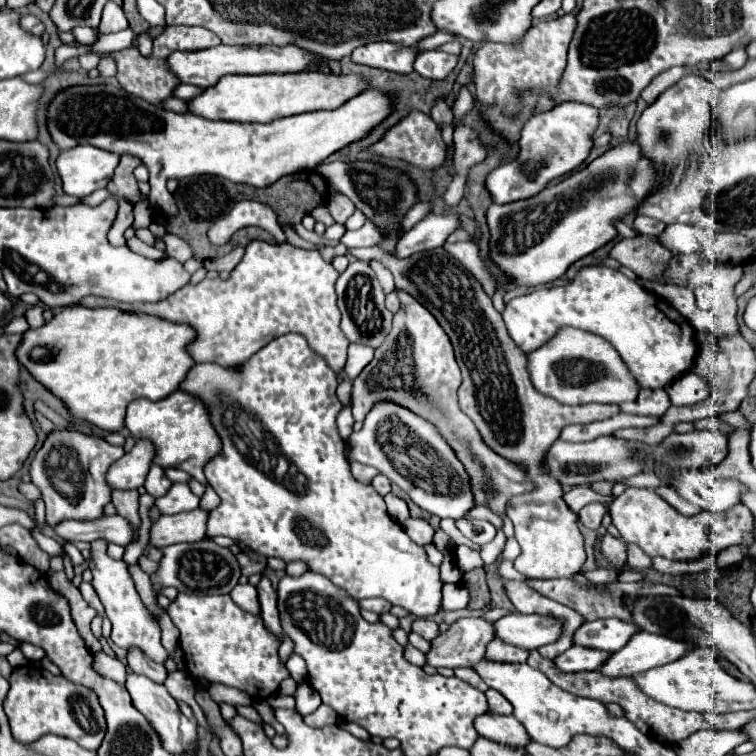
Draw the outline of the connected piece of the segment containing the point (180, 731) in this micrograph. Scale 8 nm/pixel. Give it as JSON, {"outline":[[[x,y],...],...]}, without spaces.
{"outline":[[[128,674],[128,678],[126,678],[126,690],[128,690],[130,698],[132,698],[132,704],[134,704],[134,706],[150,720],[150,724],[156,728],[156,732],[160,734],[162,744],[164,744],[164,748],[166,748],[168,752],[178,754],[178,752],[186,752],[186,750],[190,750],[190,748],[196,748],[196,738],[198,738],[198,734],[196,734],[196,722],[188,720],[188,718],[180,712],[176,700],[168,694],[168,690],[166,690],[162,684],[156,684],[156,682],[152,682],[150,678],[144,678],[144,676],[140,676],[140,674]]]}

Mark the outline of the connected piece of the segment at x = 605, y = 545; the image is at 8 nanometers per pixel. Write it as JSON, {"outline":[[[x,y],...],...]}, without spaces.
{"outline":[[[606,534],[601,543],[602,552],[606,560],[613,566],[620,567],[627,560],[626,545],[618,538]]]}

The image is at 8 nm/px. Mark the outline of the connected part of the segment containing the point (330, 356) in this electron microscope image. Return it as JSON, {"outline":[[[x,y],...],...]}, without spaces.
{"outline":[[[254,240],[246,246],[246,254],[244,254],[242,262],[236,266],[236,270],[232,270],[228,280],[204,278],[198,284],[188,284],[188,286],[176,290],[176,294],[172,294],[172,296],[164,298],[164,302],[156,302],[156,304],[146,304],[146,302],[124,304],[124,302],[112,302],[108,298],[96,298],[96,296],[82,298],[80,304],[88,306],[88,308],[112,306],[112,308],[120,308],[124,312],[146,312],[146,314],[154,314],[160,318],[168,318],[172,322],[186,322],[198,332],[196,342],[190,346],[192,358],[196,362],[212,362],[212,364],[220,364],[220,366],[244,364],[252,354],[256,354],[262,346],[266,346],[276,336],[282,336],[288,332],[298,332],[298,334],[306,336],[312,350],[318,352],[320,356],[324,356],[328,366],[332,366],[332,370],[338,374],[346,364],[346,348],[350,344],[340,330],[340,310],[336,306],[336,294],[334,294],[334,282],[338,276],[340,274],[332,268],[332,264],[324,262],[320,252],[316,252],[316,250],[304,250],[304,248],[296,248],[292,244],[276,244],[274,246],[268,242]]]}

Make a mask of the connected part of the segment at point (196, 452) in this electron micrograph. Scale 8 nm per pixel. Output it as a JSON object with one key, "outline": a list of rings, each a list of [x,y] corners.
{"outline":[[[176,390],[164,400],[152,402],[148,398],[138,398],[128,406],[126,412],[126,428],[132,432],[134,438],[148,438],[156,444],[156,458],[154,464],[162,468],[178,468],[206,484],[204,466],[220,454],[220,436],[216,434],[210,418],[208,408],[192,394],[184,390]]]}

